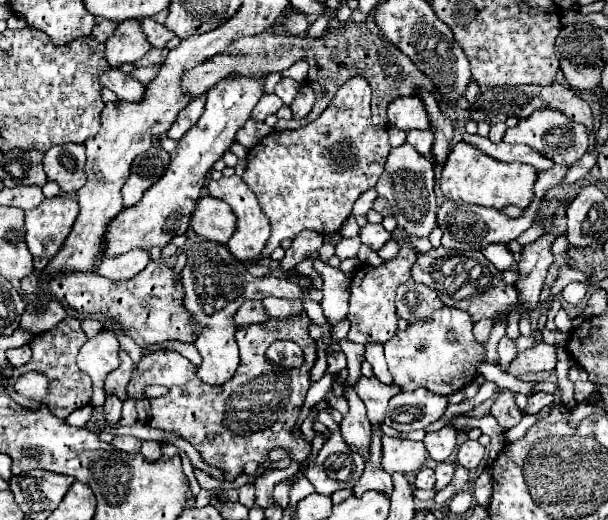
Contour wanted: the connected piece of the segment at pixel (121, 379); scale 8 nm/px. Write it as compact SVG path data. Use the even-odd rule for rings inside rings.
M120 350L120 360L122 360L120 368L116 368L116 372L112 372L108 376L108 380L104 384L104 390L106 390L106 396L116 396L120 400L126 400L126 396L128 396L126 386L130 382L130 374L134 370L134 364L132 364L130 356L122 350Z

